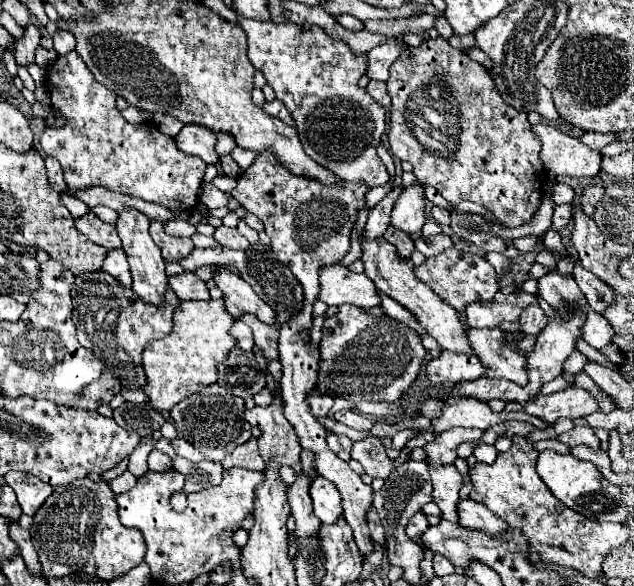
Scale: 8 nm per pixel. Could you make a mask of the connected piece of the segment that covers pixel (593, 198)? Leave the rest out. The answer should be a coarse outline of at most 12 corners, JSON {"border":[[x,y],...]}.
{"border":[[587,187],[581,197],[583,211],[595,215],[603,187]]}

